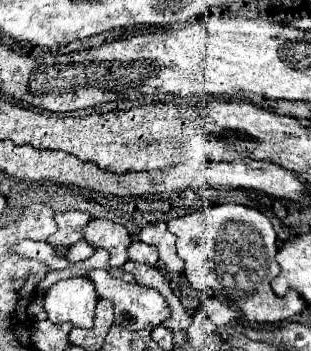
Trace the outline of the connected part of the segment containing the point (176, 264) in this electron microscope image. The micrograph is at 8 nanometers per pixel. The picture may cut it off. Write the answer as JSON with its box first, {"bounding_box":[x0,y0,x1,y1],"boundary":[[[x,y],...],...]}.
{"bounding_box":[138,222,184,274],"boundary":[[[164,222],[144,226],[144,228],[140,230],[140,236],[138,236],[138,238],[158,250],[160,260],[164,262],[164,268],[166,268],[166,270],[170,270],[170,272],[174,272],[174,274],[184,274],[184,262],[178,258],[176,246],[174,246],[176,236],[166,230],[166,224],[164,224]]]}

